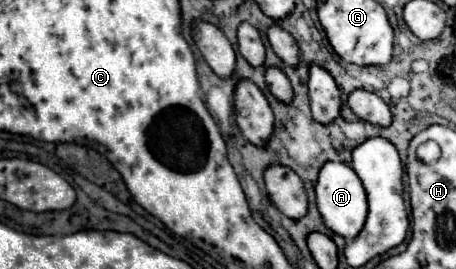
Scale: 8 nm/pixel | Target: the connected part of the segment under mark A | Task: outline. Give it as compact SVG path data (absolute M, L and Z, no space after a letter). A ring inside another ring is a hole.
M327 162L319 172L315 192L317 192L317 208L321 212L321 218L325 220L325 226L343 238L349 240L357 238L367 220L367 196L355 170L343 162Z

